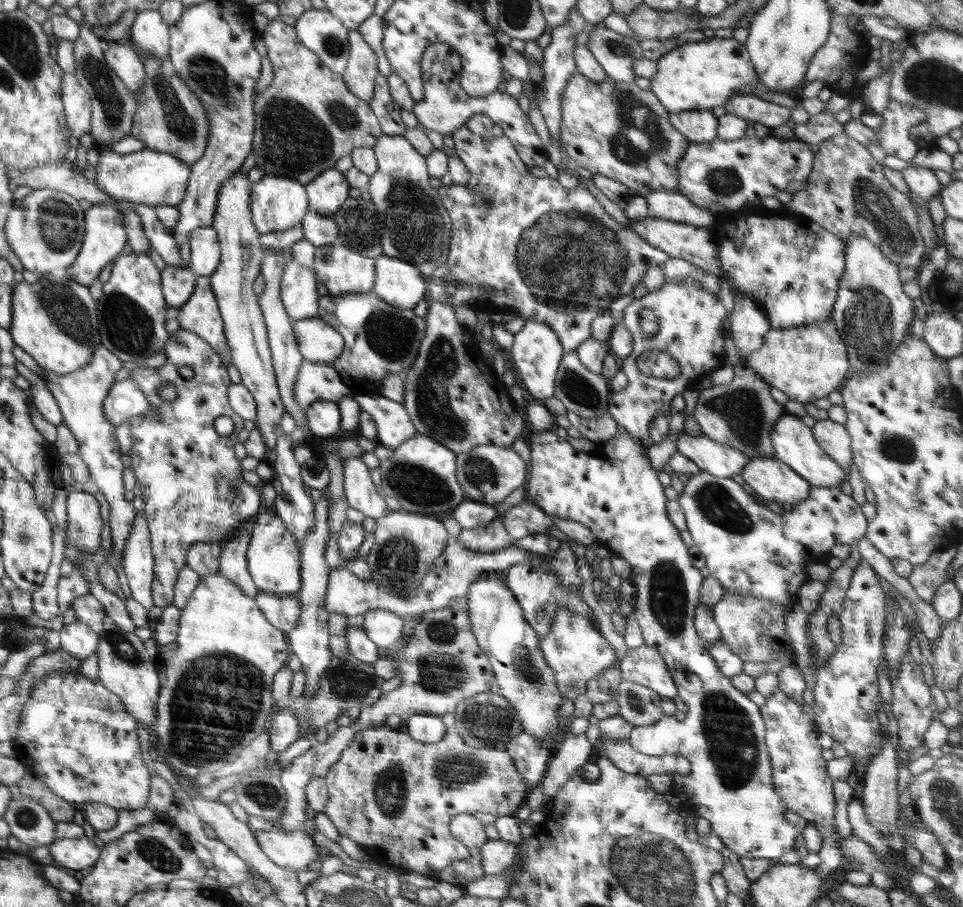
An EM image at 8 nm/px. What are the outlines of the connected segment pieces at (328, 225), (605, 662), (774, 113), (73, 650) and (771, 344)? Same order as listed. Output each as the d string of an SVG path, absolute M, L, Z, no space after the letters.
M306 212L301 222L304 239L315 247L338 243L339 228L330 216L321 216L316 212Z
M562 607L556 609L550 631L544 639L539 639L539 643L548 666L554 671L556 688L562 693L574 691L578 695L585 695L590 678L602 674L618 661L616 650L591 624L590 618Z
M750 92L738 93L728 99L723 106L727 114L738 116L748 122L760 123L770 129L784 125L792 116L792 111L780 104L766 102Z
M72 622L60 630L60 649L84 661L90 654L97 652L99 635L82 622Z
M831 318L803 327L771 328L764 335L762 347L745 358L743 364L766 384L782 390L789 400L802 403L812 403L840 390L850 372L846 345Z

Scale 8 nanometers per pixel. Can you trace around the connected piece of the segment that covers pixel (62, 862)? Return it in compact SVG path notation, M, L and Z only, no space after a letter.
M89 835L78 839L55 839L49 846L54 862L60 867L81 871L94 866L99 859L100 848L90 842Z

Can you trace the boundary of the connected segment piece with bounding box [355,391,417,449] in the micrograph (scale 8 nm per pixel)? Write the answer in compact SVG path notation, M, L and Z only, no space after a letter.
M370 391L359 392L355 399L361 410L372 415L377 428L378 444L394 449L417 434L403 403L390 400L381 394L376 398L371 397Z

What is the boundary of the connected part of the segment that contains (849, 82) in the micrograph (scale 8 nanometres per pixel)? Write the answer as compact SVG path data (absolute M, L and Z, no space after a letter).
M832 13L831 23L832 26L827 41L814 53L810 61L808 72L802 80L802 88L813 84L814 81L824 81L826 87L832 93L837 93L852 100L854 97L863 95L863 90L858 87L858 73L872 60L868 55L868 44L855 28L847 27L845 16Z

